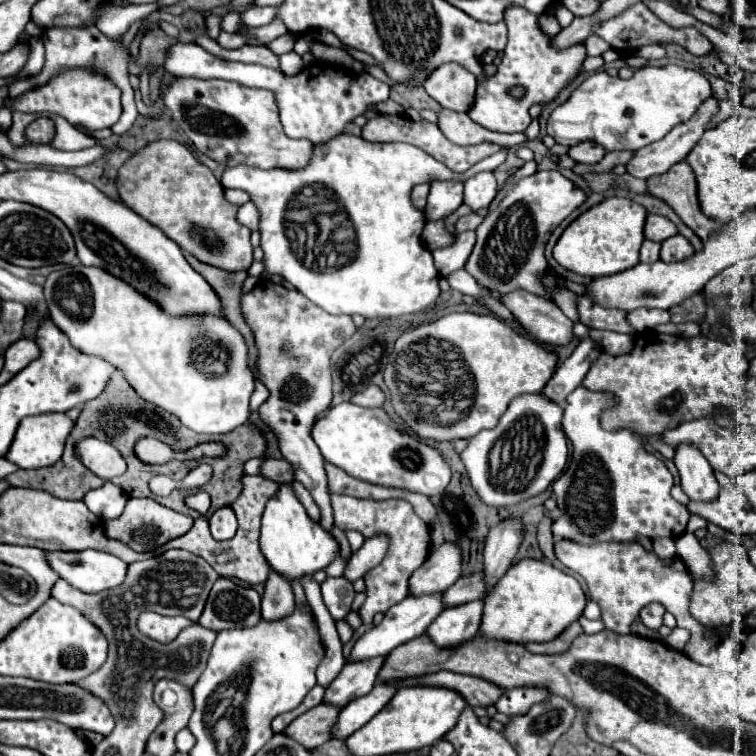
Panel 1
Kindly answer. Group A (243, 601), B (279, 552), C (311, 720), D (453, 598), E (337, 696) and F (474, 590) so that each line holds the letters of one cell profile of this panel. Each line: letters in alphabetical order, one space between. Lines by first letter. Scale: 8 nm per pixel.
A
B
C
D F
E

